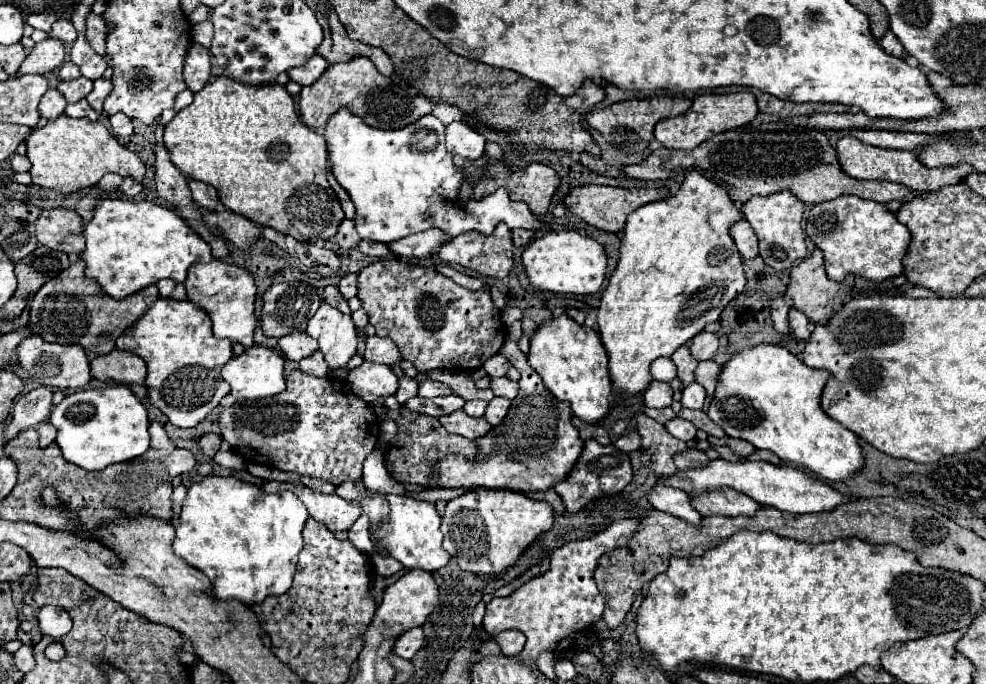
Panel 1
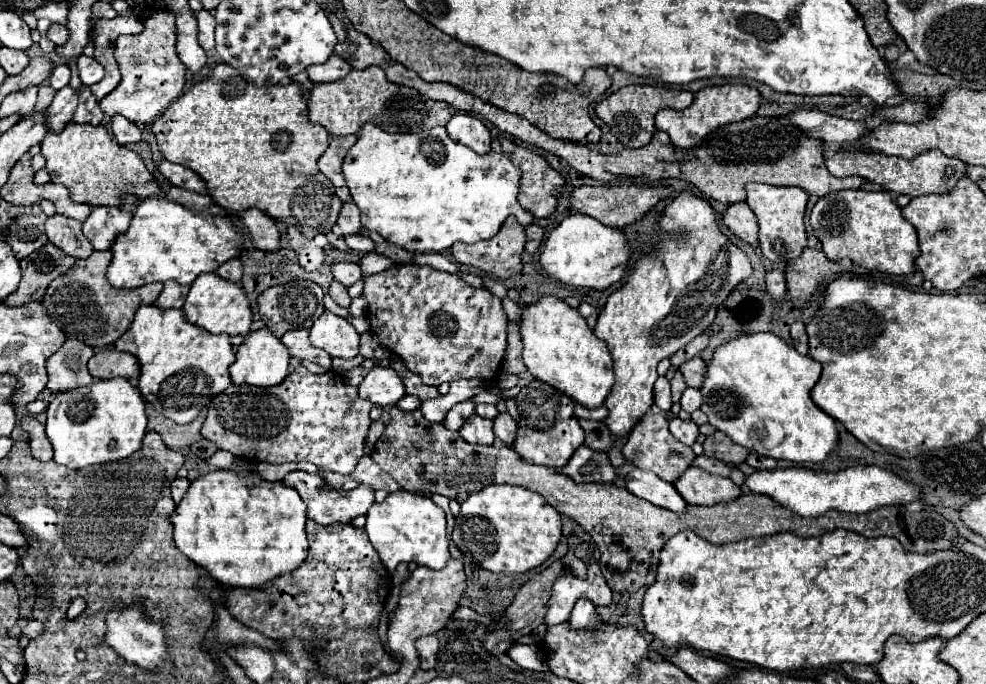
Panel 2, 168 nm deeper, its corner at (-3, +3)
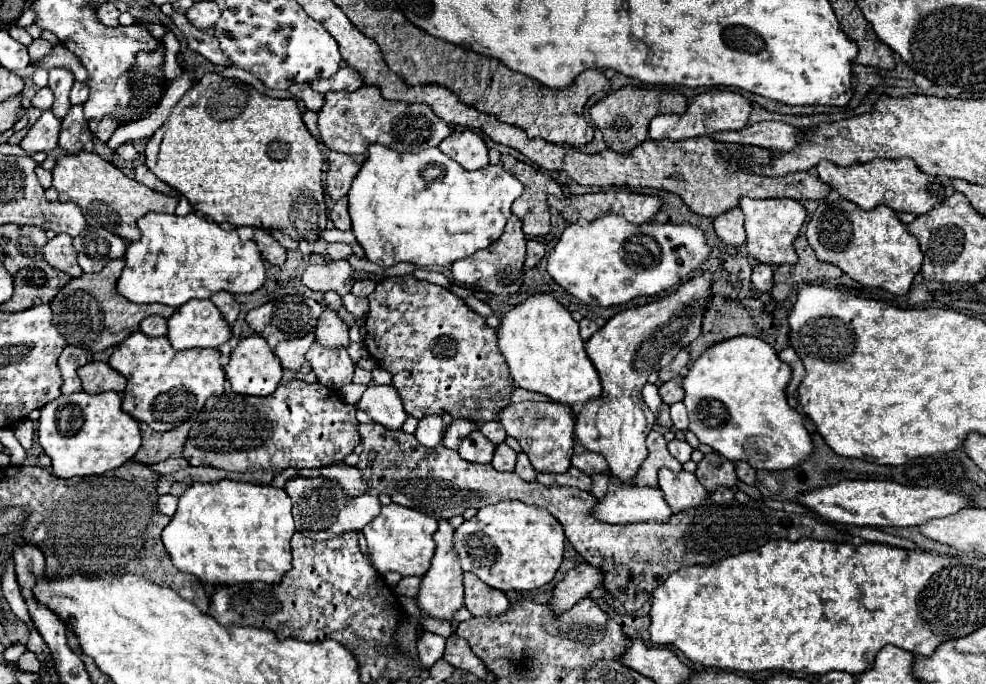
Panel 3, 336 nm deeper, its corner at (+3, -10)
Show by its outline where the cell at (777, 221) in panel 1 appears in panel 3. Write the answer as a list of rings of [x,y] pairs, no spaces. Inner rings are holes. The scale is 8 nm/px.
[[[741,198],[739,208],[745,214],[747,254],[757,262],[765,264],[795,264],[797,254],[793,250],[793,240],[799,236],[799,230],[805,222],[807,216],[805,206],[791,198],[771,198],[771,200]]]

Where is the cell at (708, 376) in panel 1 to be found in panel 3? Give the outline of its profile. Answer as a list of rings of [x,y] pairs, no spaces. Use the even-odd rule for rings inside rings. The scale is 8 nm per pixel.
[[[675,376],[675,378],[671,378],[659,386],[659,396],[665,404],[675,404],[675,402],[683,400],[685,394],[681,388],[681,380],[683,380],[683,376]]]

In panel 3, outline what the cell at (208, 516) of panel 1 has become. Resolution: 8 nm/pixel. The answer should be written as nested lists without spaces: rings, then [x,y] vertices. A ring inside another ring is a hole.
[[[219,480],[219,482],[209,482],[209,484],[203,484],[203,482],[195,482],[191,484],[183,496],[179,498],[179,506],[177,506],[177,512],[175,516],[171,518],[171,522],[165,526],[163,530],[163,544],[173,560],[173,564],[181,570],[181,572],[187,572],[187,574],[193,574],[197,576],[199,580],[203,582],[209,582],[209,584],[237,584],[237,582],[255,582],[255,580],[261,580],[261,582],[267,582],[267,584],[273,584],[277,582],[285,572],[289,572],[291,568],[291,536],[295,534],[295,524],[293,524],[293,514],[291,514],[291,498],[287,496],[285,490],[281,488],[275,488],[271,484],[251,484],[251,482],[235,482],[235,480]]]

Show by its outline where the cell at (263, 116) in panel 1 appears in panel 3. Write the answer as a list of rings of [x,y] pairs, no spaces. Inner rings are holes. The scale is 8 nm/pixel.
[[[205,74],[177,102],[165,124],[149,138],[147,168],[165,184],[181,192],[207,220],[217,224],[251,226],[261,230],[279,228],[293,240],[319,240],[327,226],[325,196],[323,196],[323,156],[317,140],[301,120],[301,110],[295,98],[277,100],[257,92],[253,86]]]

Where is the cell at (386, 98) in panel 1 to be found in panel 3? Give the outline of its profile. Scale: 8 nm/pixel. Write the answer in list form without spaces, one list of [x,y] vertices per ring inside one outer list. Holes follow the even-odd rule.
[[[363,86],[355,92],[327,92],[319,112],[319,132],[329,150],[345,154],[367,154],[369,144],[381,144],[399,152],[421,152],[439,146],[451,128],[433,114],[427,104],[407,104],[385,100],[379,88]]]

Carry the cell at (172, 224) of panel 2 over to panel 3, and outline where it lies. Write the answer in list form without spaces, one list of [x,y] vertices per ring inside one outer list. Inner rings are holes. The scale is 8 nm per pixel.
[[[149,212],[137,222],[141,240],[131,242],[125,252],[125,268],[117,282],[119,294],[137,304],[183,306],[193,298],[211,298],[225,290],[229,294],[251,294],[265,282],[265,262],[255,242],[241,242],[235,228],[225,228],[197,216]]]

